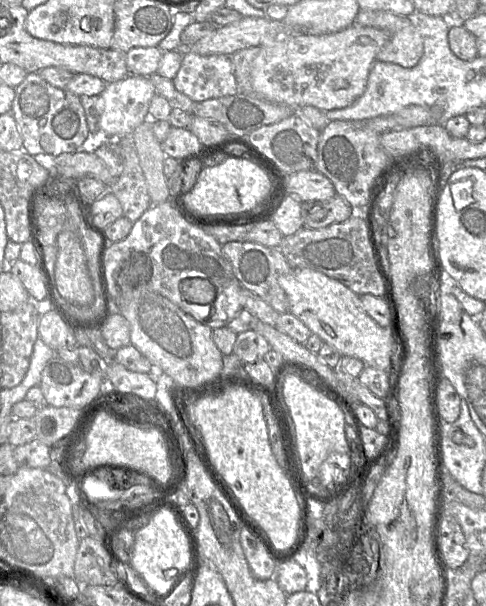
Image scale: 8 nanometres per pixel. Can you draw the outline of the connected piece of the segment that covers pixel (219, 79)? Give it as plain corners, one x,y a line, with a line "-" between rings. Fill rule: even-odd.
184,52
180,69
172,82
177,91
196,103
238,93
231,58
223,54
202,56
193,52

